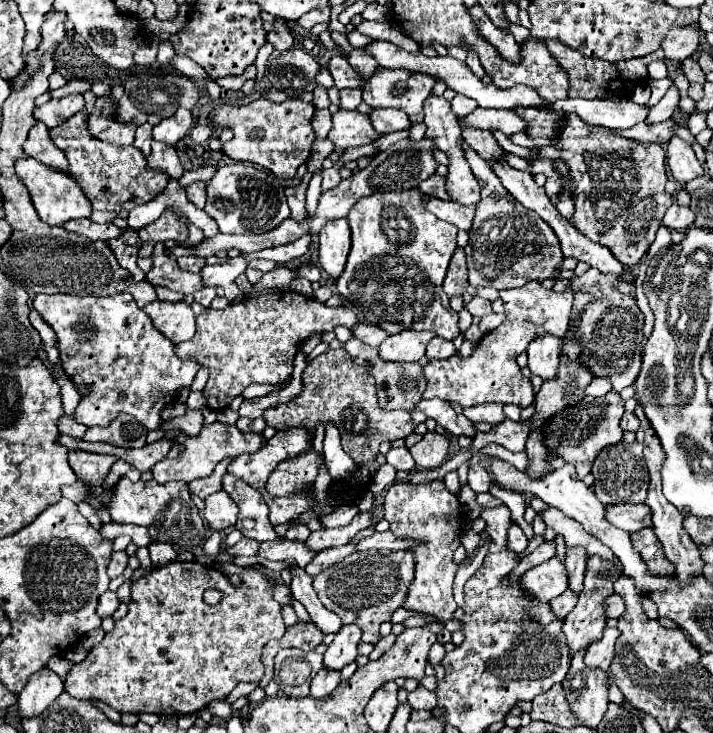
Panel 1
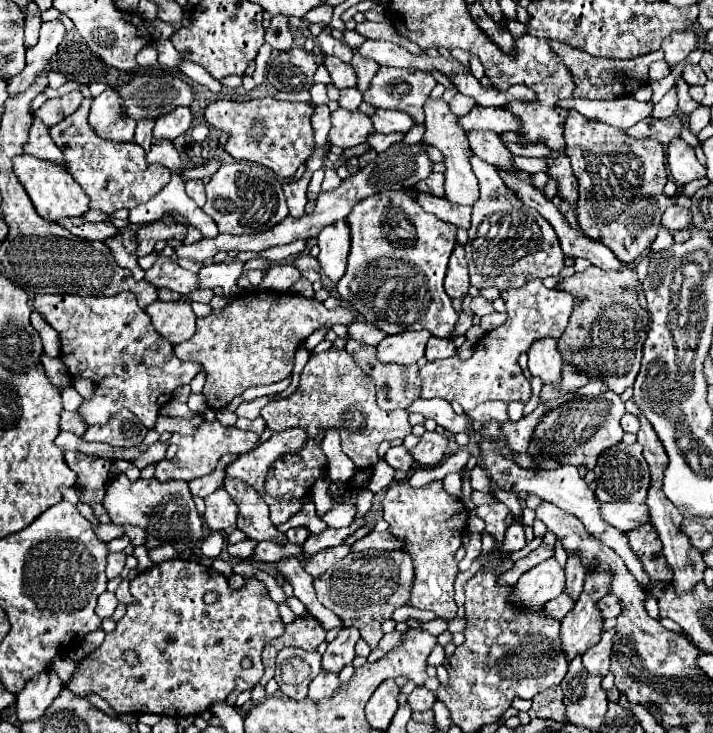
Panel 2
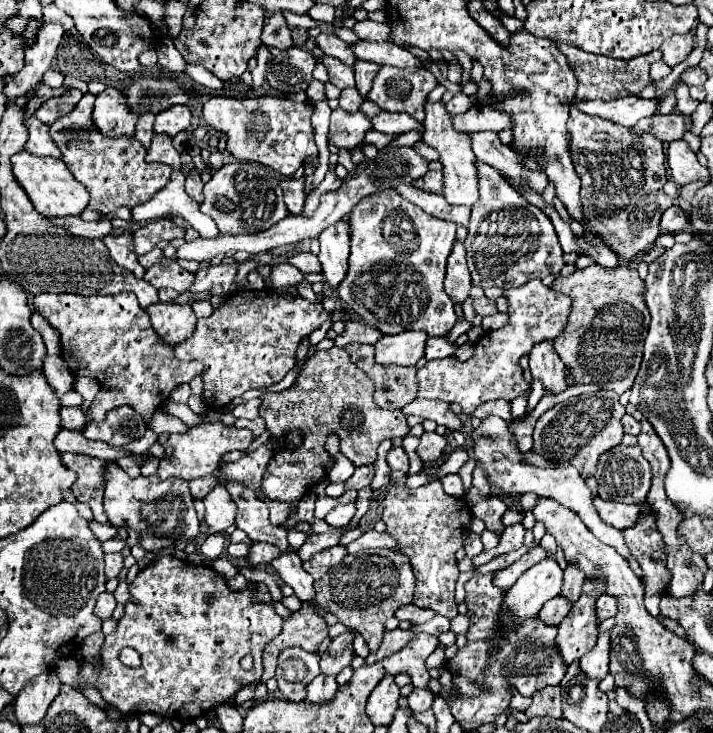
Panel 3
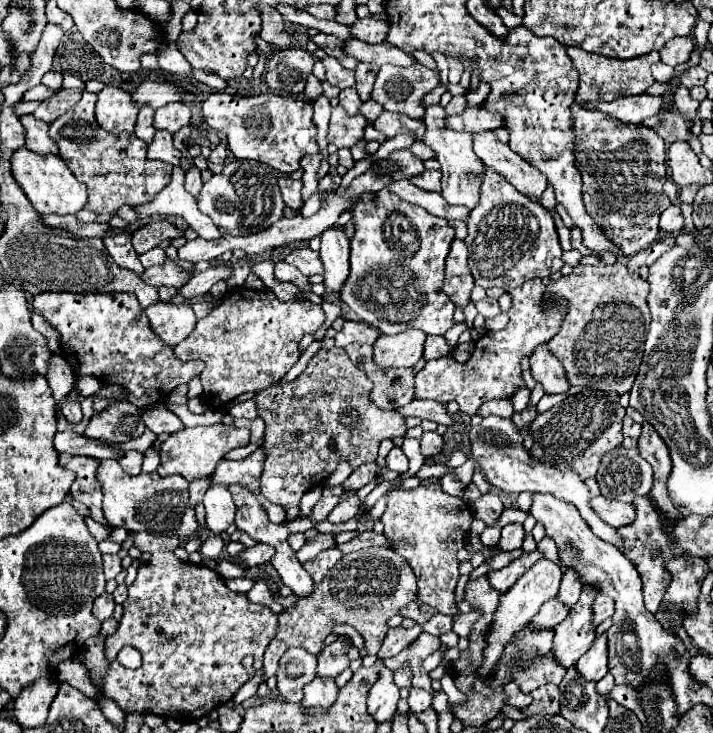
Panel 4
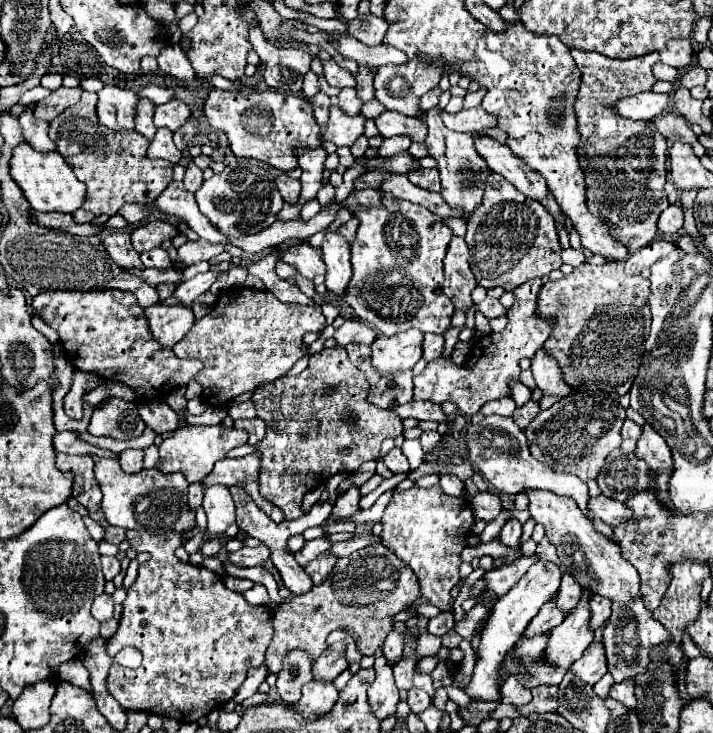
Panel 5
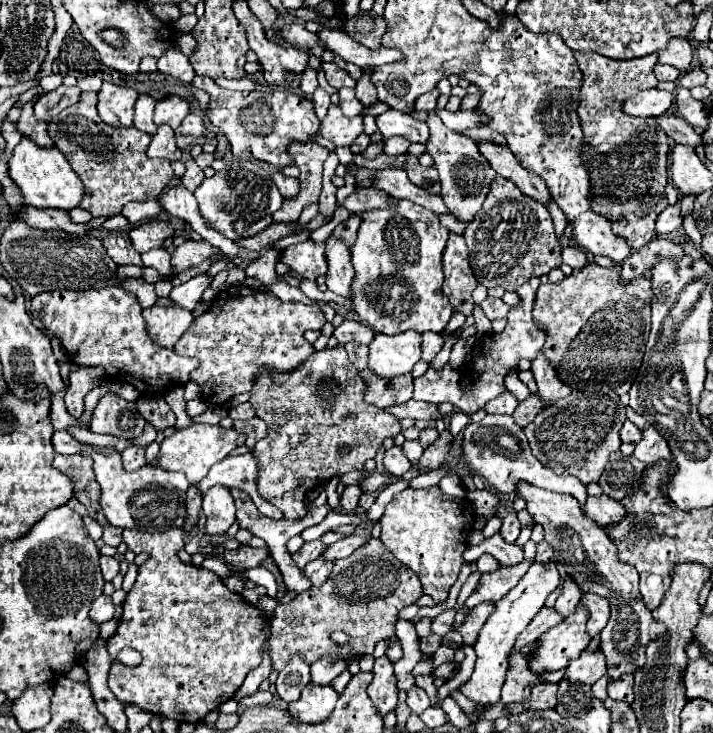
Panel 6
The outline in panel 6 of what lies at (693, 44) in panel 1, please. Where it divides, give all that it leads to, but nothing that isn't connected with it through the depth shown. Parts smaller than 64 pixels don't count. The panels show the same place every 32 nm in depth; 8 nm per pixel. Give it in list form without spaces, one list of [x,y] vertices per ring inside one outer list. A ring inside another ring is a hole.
[[[672,38],[664,50],[658,52],[658,62],[678,68],[680,72],[690,70],[694,60],[692,44],[686,38]]]

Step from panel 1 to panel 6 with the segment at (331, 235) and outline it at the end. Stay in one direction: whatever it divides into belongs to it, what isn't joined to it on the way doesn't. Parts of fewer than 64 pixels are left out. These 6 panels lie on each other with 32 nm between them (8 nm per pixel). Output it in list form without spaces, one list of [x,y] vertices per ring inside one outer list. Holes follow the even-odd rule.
[[[336,238],[326,240],[326,256],[328,256],[328,274],[326,274],[326,286],[328,290],[352,298],[352,280],[354,280],[354,268],[350,264],[350,250],[340,244]]]

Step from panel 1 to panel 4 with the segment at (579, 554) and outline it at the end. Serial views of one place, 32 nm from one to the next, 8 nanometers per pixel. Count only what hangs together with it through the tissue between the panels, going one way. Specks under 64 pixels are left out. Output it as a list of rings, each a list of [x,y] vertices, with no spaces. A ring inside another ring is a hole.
[[[568,568],[562,576],[562,584],[560,584],[560,592],[558,592],[558,598],[560,602],[566,606],[566,608],[572,608],[578,598],[580,598],[580,592],[582,592],[582,584],[580,584],[580,578],[576,576],[576,572],[572,572],[572,568]]]

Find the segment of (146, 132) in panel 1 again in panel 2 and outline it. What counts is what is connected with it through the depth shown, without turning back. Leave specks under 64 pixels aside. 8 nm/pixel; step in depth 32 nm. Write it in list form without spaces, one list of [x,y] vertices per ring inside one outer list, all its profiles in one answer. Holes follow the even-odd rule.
[[[144,118],[144,120],[140,120],[138,126],[136,126],[134,142],[138,142],[146,152],[148,152],[150,142],[152,142],[152,126],[154,126],[154,120],[152,120],[152,118]]]

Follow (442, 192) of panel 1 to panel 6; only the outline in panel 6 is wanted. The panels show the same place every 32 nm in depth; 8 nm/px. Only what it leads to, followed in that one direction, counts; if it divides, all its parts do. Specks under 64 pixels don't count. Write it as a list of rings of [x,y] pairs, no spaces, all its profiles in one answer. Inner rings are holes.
[[[406,154],[406,164],[404,164],[404,170],[410,178],[412,184],[432,192],[432,194],[440,194],[440,182],[438,182],[438,172],[434,166],[422,166],[418,162],[416,156],[408,156]]]

